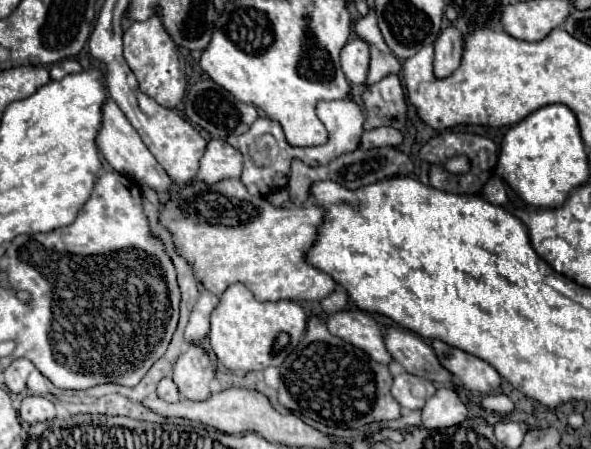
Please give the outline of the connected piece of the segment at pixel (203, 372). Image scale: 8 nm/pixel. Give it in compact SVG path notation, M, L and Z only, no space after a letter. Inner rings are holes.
M190 343L188 351L182 353L174 365L174 383L182 397L192 401L210 397L210 381L214 375L214 363L198 343Z

